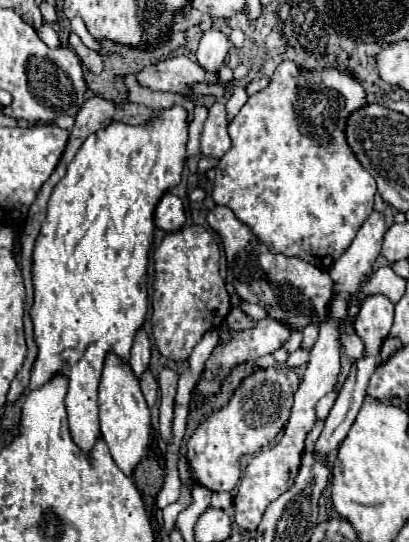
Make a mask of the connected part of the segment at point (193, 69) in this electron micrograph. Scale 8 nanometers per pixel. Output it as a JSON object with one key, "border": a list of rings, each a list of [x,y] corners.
{"border":[[[178,55],[144,67],[136,73],[136,81],[152,91],[180,91],[184,95],[194,95],[188,85],[204,81],[204,69],[186,55]]]}

